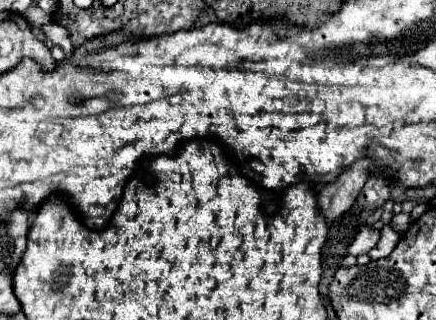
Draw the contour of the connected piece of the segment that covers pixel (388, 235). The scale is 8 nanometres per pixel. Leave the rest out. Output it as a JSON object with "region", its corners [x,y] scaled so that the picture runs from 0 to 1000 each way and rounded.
{"region":[[[881,703],[876,722],[872,722],[872,747],[862,759],[862,772],[853,772],[844,784],[844,797],[862,816],[862,809],[876,809],[876,803],[890,803],[899,791],[899,778],[908,772],[917,734],[894,709],[894,703]]]}

